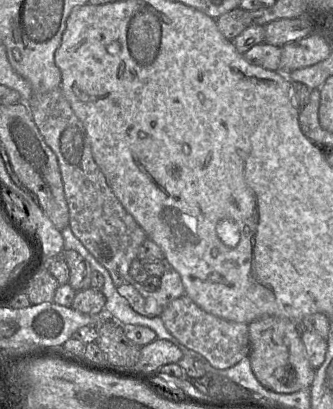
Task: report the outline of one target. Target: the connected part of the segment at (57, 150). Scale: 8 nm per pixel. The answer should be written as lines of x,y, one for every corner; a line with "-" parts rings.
61,86
45,93
33,93
32,91
28,107
39,132
57,157
69,209
69,226
72,232
96,260
108,270
118,293
128,301
135,312
146,317
160,316
173,300
185,295
180,274
174,269
168,268
160,277
160,287
154,292
146,291
142,284
137,283
130,276
130,265
138,257
138,250
147,239
147,235
133,216
125,210
108,185
103,172
93,158
85,127
65,98

